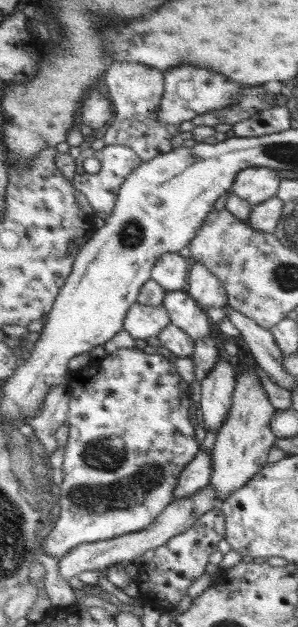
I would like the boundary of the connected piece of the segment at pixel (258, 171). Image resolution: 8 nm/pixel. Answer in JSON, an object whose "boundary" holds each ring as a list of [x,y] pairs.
{"boundary":[[[248,167],[235,174],[230,192],[255,205],[275,196],[279,181],[272,169]]]}

